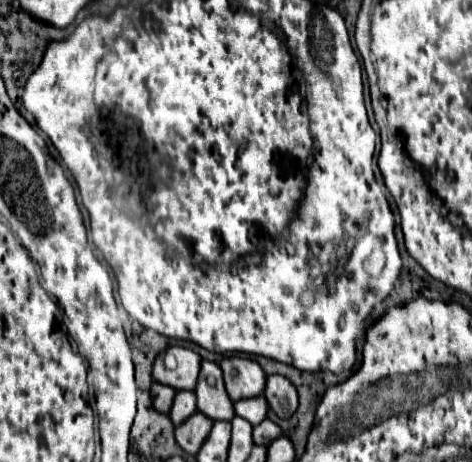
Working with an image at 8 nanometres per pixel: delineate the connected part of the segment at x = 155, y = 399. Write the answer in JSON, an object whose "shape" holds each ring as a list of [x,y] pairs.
{"shape":[[[153,383],[151,385],[151,403],[153,403],[153,409],[159,411],[159,413],[167,413],[171,403],[173,403],[173,395],[175,391],[167,385],[161,385],[161,383]]]}

